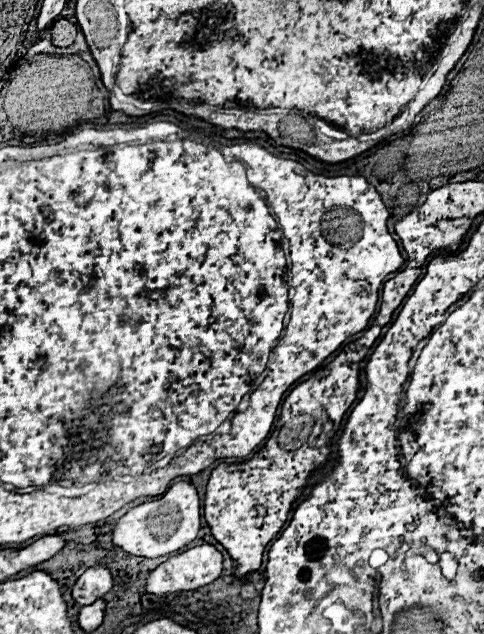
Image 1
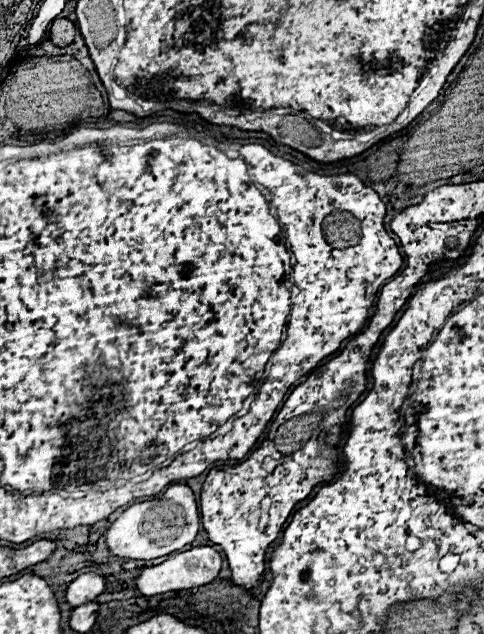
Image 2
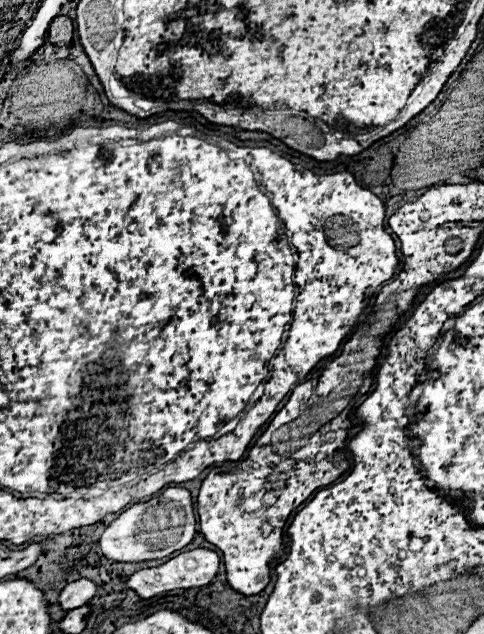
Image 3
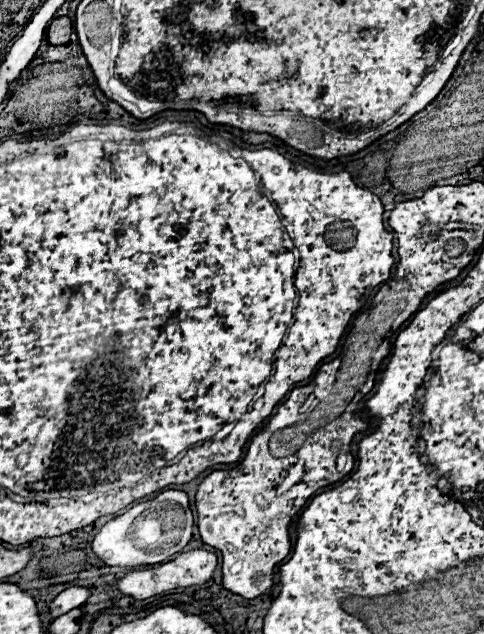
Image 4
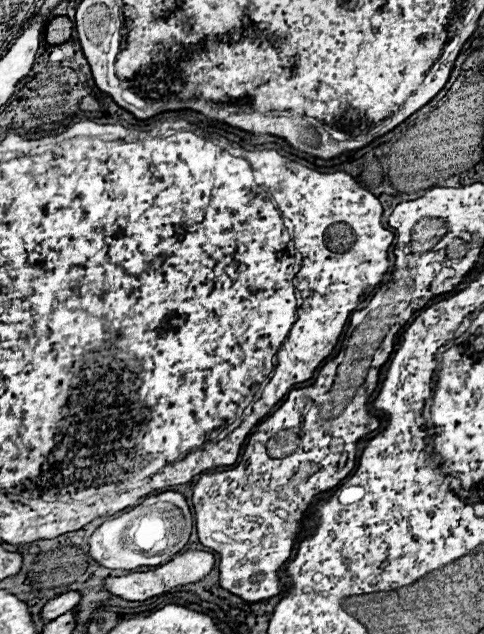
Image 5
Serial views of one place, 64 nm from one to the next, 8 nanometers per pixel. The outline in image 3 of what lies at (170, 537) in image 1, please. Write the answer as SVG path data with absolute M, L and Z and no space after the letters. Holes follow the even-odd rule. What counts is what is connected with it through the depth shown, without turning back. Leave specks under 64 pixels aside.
M168 488L160 498L134 504L122 512L98 538L98 548L112 562L146 562L160 560L192 542L196 532L196 518L190 492L184 488Z

